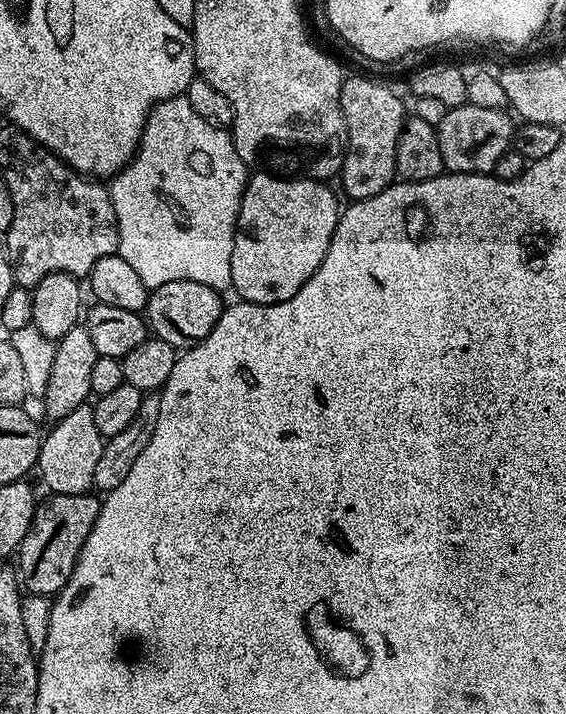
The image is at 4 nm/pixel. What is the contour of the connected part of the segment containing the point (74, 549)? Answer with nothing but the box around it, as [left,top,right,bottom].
[18,494,101,597]

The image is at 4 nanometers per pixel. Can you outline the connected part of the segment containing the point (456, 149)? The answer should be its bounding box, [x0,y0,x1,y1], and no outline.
[435,103,514,174]

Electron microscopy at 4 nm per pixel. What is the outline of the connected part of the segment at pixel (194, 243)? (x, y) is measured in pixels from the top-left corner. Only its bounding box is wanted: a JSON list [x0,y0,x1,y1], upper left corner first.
[110,95,250,294]

